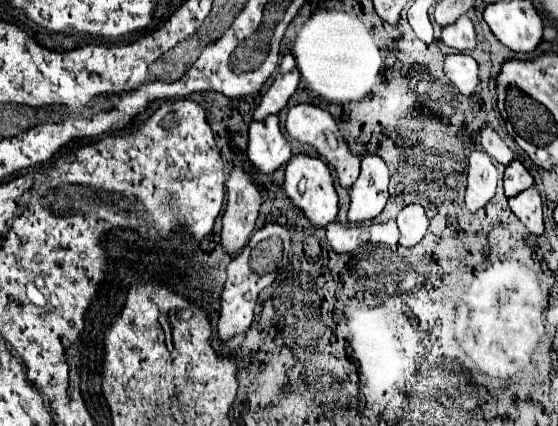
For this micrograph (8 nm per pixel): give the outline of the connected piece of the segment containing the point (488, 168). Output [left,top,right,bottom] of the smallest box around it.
[465,151,499,211]

